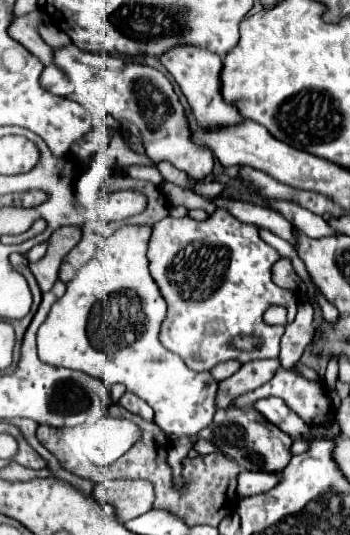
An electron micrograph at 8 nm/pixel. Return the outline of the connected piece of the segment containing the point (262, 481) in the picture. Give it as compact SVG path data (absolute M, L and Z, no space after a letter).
M241 469L237 479L237 493L243 497L259 495L273 489L281 481L281 473L265 473L265 471L247 471Z

